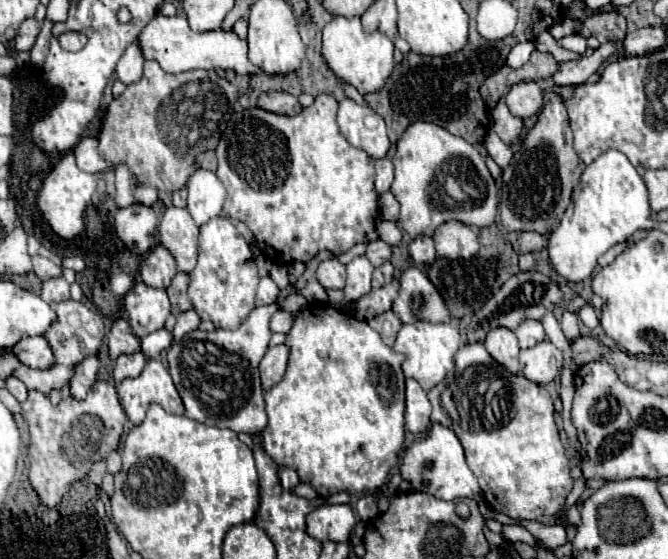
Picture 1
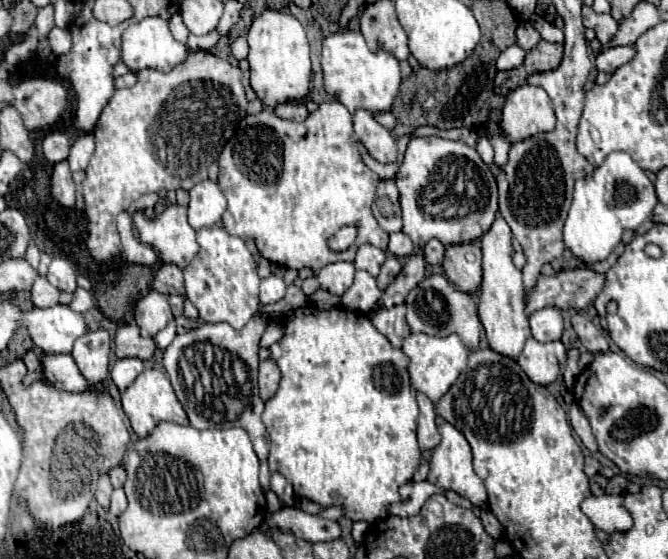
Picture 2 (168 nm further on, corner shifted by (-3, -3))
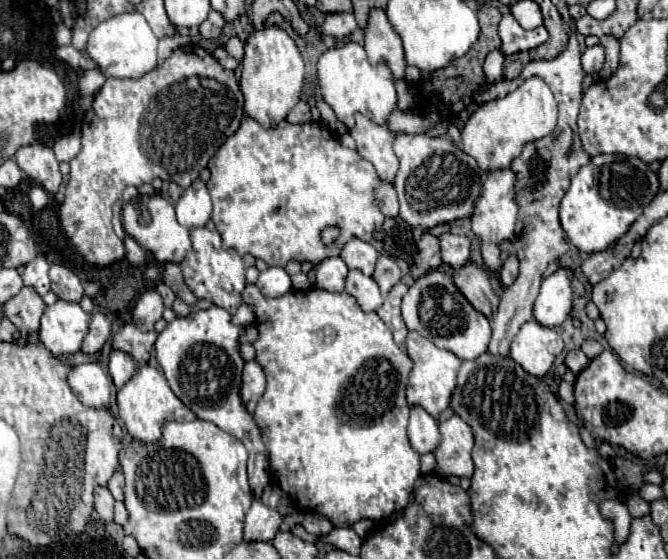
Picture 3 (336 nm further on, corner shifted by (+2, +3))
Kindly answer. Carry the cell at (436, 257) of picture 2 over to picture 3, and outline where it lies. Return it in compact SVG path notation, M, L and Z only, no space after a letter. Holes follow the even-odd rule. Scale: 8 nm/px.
M440 235L440 247L442 247L442 261L450 265L452 269L460 269L470 261L470 239L466 235Z

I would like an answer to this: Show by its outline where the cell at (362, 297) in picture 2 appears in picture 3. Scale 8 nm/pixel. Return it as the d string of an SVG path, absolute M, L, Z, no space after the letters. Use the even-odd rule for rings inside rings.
M352 269L346 277L346 291L358 299L358 303L364 311L376 311L384 301L376 281L372 277L362 275L356 269Z

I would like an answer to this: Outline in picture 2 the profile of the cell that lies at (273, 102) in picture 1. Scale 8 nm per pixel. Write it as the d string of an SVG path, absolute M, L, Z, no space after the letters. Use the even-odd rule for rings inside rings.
M287 101L287 103L273 107L271 111L281 119L293 119L293 121L303 121L309 115L309 111L305 109L301 101Z

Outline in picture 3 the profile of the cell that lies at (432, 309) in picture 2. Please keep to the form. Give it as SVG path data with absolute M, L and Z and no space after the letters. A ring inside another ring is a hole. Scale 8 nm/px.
M432 271L416 279L402 299L402 317L410 331L424 335L440 349L452 351L462 361L476 359L488 351L492 335L490 323L482 313L468 305L466 297L454 285L454 279L448 271Z

